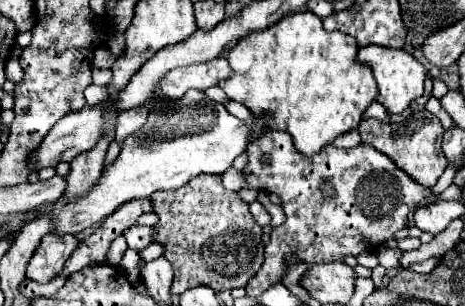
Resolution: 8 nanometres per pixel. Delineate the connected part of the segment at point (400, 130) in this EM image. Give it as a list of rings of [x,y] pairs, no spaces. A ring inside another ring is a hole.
[[[416,111],[410,119],[402,123],[392,123],[392,125],[382,123],[378,119],[364,119],[358,125],[358,131],[364,143],[372,145],[374,149],[390,157],[396,163],[396,167],[400,167],[406,175],[410,175],[410,179],[416,181],[418,185],[424,185],[424,187],[436,185],[436,181],[446,169],[446,157],[440,153],[440,147],[438,147],[444,135],[444,129],[440,125],[440,119],[434,117],[430,111]]]

